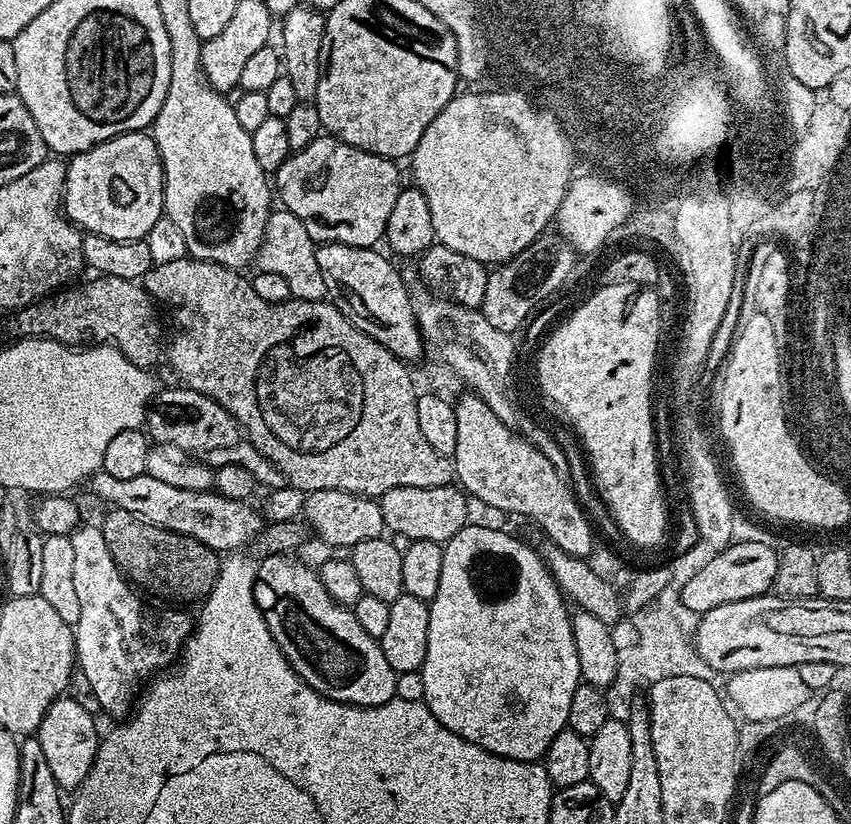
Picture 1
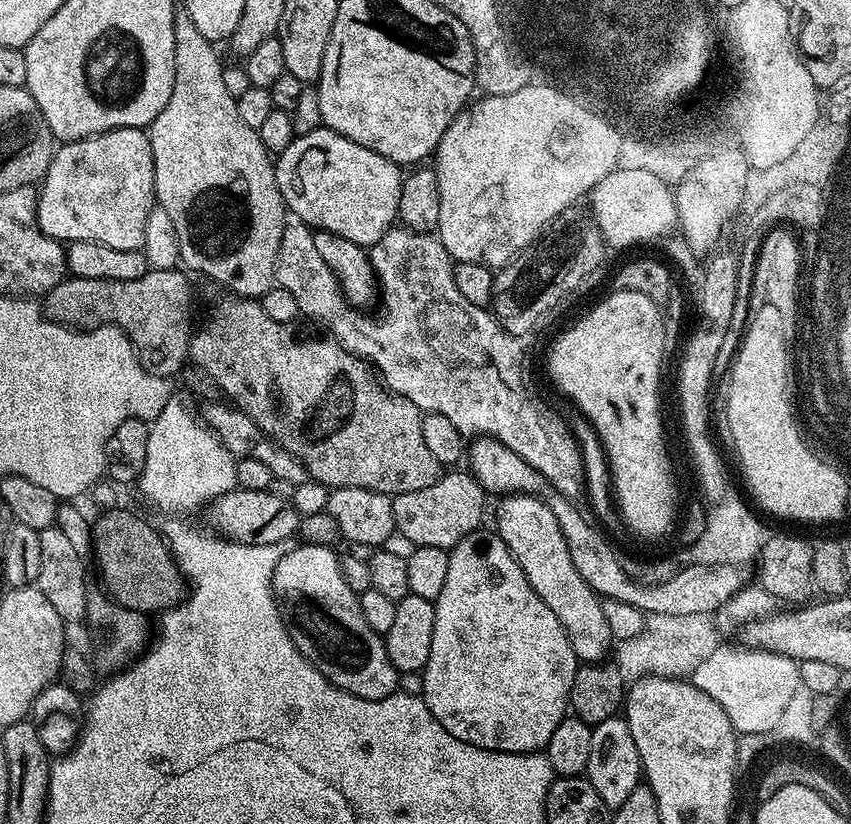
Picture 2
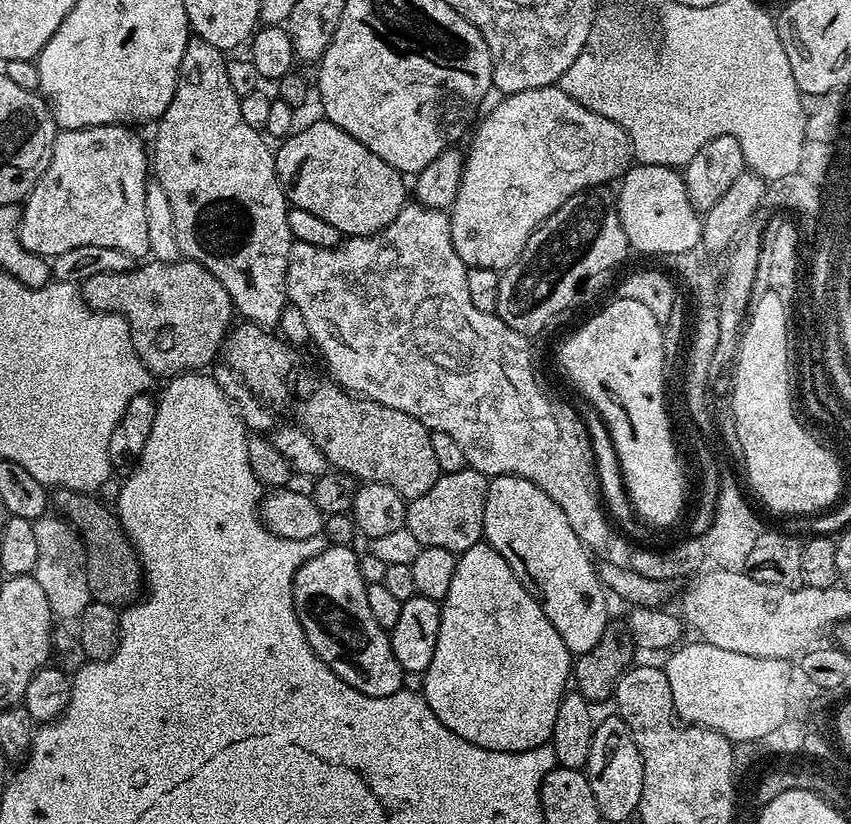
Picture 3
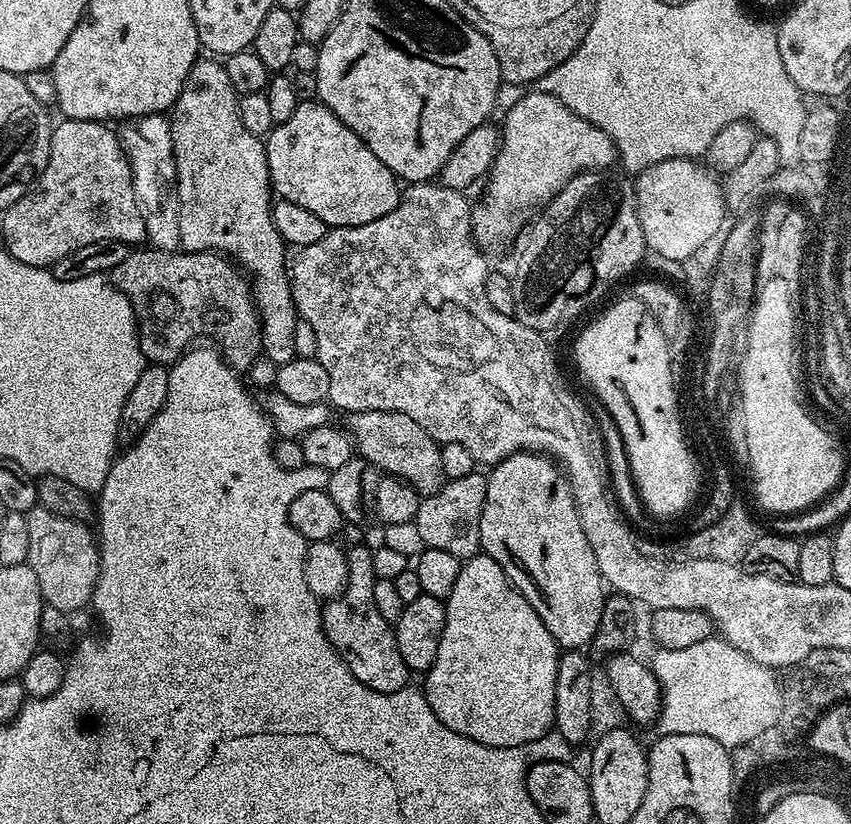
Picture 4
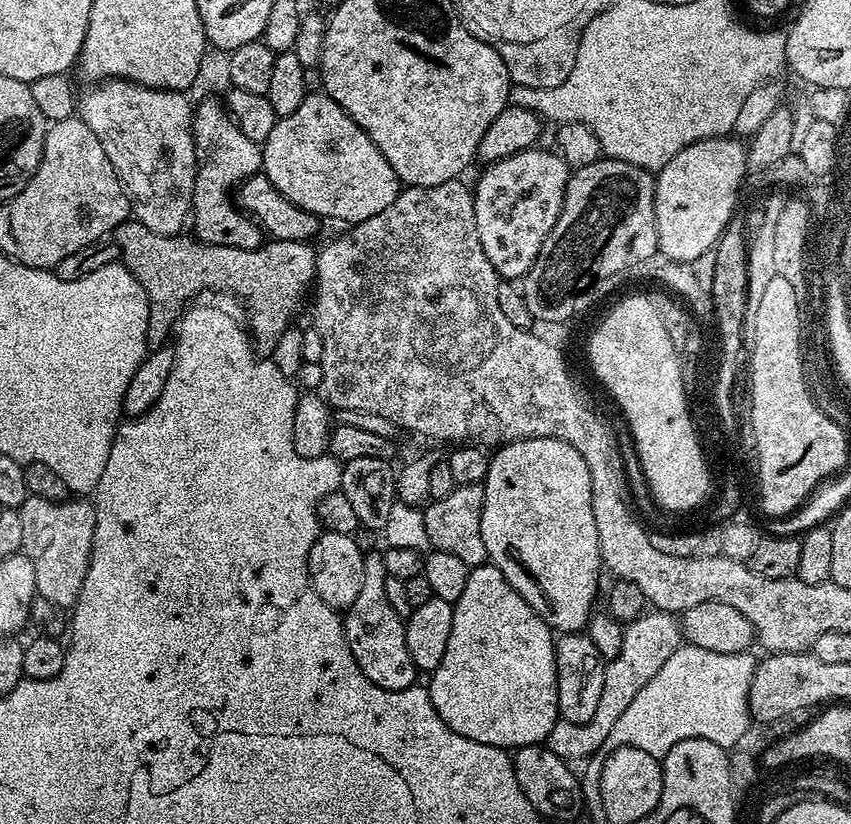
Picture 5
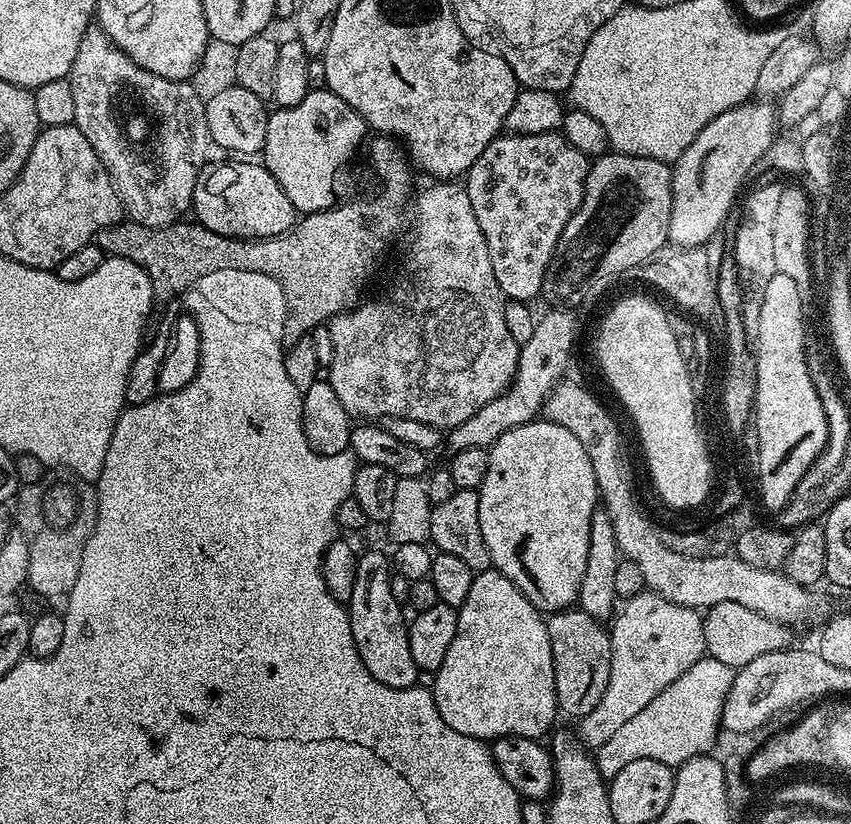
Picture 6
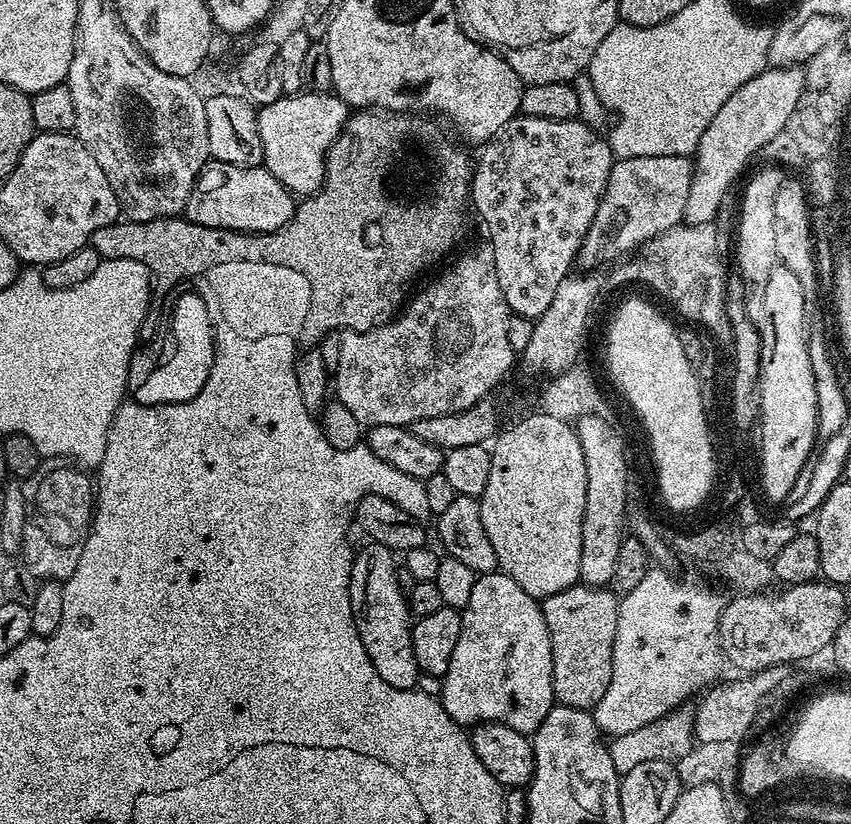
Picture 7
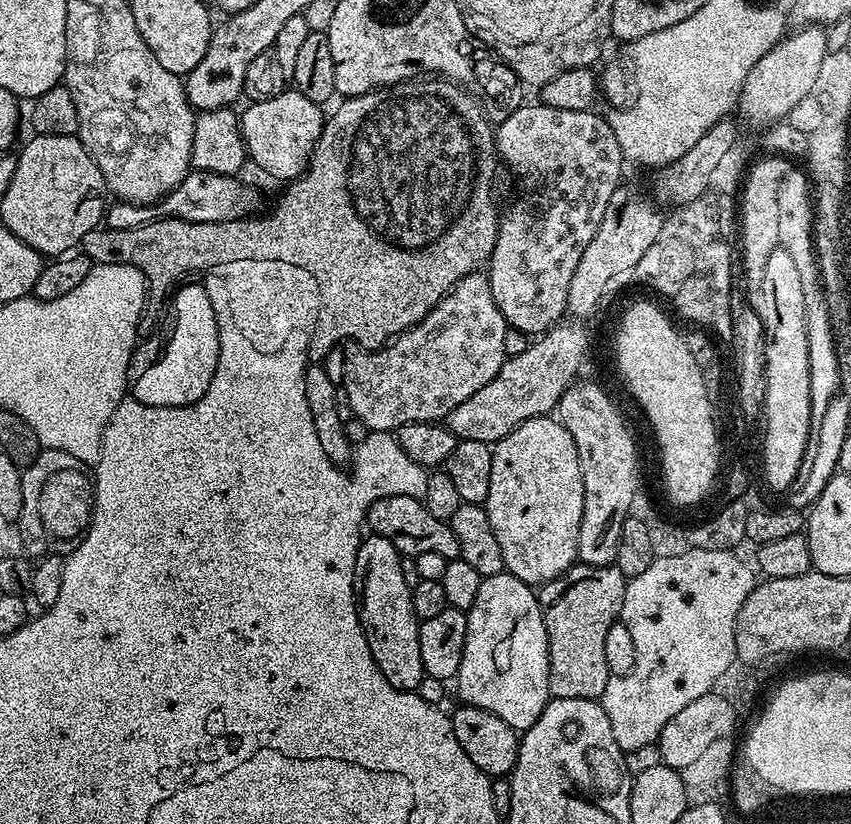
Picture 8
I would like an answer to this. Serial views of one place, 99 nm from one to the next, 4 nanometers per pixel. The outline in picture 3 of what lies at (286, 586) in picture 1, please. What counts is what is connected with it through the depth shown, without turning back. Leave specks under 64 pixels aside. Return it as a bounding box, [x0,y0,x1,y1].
[292,544,406,696]

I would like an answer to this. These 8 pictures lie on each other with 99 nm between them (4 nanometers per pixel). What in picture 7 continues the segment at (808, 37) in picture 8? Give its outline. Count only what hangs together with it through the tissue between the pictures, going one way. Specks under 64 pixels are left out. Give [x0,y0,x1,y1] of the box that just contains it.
[684,67,806,224]

